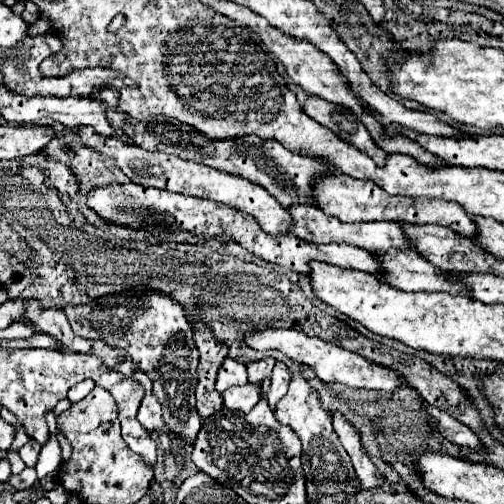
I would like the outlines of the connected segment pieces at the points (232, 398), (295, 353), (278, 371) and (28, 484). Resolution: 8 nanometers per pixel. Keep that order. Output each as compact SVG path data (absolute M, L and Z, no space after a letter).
M251 383L243 387L231 387L223 393L223 405L227 409L237 409L241 413L249 413L259 401L259 389L251 387Z
M293 329L249 331L247 335L243 335L243 341L245 341L247 347L251 347L255 351L277 349L277 351L285 353L291 361L311 367L315 371L315 375L325 383L337 381L337 383L343 383L343 385L349 385L349 387L365 387L365 389L381 389L381 391L395 391L403 383L403 379L397 375L397 371L393 371L389 367L381 367L377 363L371 363L371 361L363 359L361 355L351 353L347 349L341 349L333 343L321 341L317 337L303 335L301 331L293 331Z
M277 363L275 369L273 369L273 373L271 373L271 389L269 389L269 393L267 393L267 403L269 403L271 411L275 411L277 401L287 393L289 381L291 381L289 369L287 369L283 363Z
M25 467L19 475L11 475L11 479L9 479L9 483L18 491L30 489L37 482L36 470L33 467Z

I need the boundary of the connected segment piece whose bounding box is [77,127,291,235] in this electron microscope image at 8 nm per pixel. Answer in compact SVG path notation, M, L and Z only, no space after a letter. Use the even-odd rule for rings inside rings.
M79 127L77 135L81 137L81 143L85 147L95 149L95 151L103 153L105 157L113 159L115 165L135 183L141 183L145 187L167 189L167 191L197 197L197 199L209 199L209 201L225 203L237 211L251 215L267 233L273 233L273 235L277 235L277 231L289 233L291 219L287 219L287 211L263 187L259 187L257 183L253 183L249 179L229 175L225 171L217 171L217 169L211 169L211 167L205 167L199 163L187 163L185 159L179 159L175 155L163 155L157 151L143 151L141 147L135 147L135 145L121 141L121 137L117 137L117 135L111 135L111 137L97 135L95 131L91 131L91 127Z

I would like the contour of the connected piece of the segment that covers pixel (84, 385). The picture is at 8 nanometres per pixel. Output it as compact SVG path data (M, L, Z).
M87 379L87 381L81 381L81 383L77 383L75 387L71 387L71 389L69 389L67 399L69 399L71 403L77 403L77 401L79 401L79 399L83 399L83 397L93 389L93 387L95 387L95 383L93 383L93 381L89 381L89 379Z

